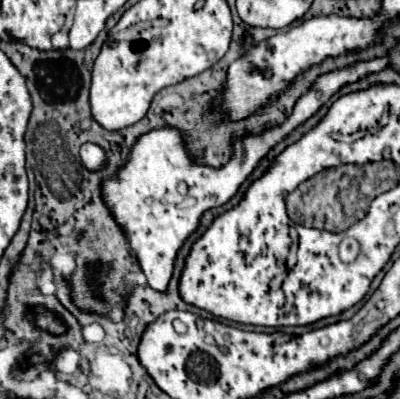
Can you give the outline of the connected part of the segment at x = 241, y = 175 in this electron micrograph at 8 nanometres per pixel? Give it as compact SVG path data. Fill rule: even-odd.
M358 61L344 69L336 69L320 75L314 81L314 85L296 101L292 113L286 117L282 125L268 127L260 133L236 137L232 141L230 161L218 169L198 163L186 151L182 141L182 131L176 127L160 127L136 139L136 147L132 147L128 155L128 163L124 163L124 167L120 167L120 171L116 171L114 177L102 181L100 193L110 215L124 229L124 235L130 245L130 253L136 257L150 287L160 291L166 289L178 249L183 246L186 237L198 227L198 221L206 209L228 203L230 197L238 192L240 186L270 149L280 139L284 139L294 127L298 127L310 115L314 115L320 109L320 105L328 101L330 95L336 93L344 83L352 83L364 77L366 73L372 73L370 69L366 69L360 75L356 67Z

